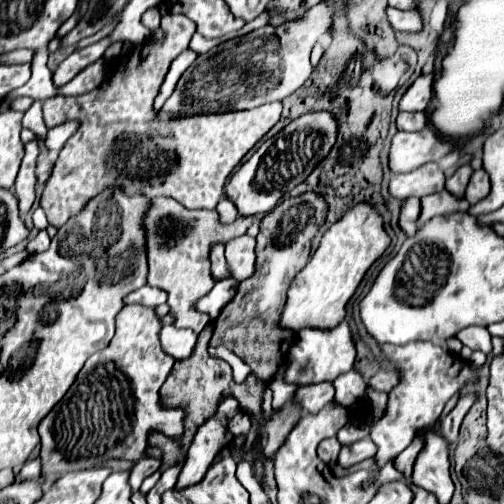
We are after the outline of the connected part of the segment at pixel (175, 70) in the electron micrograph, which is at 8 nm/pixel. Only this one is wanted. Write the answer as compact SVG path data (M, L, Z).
M188 48L174 59L170 65L168 73L166 74L159 94L154 101L155 111L161 109L165 101L173 93L181 75L195 62L197 56L197 53Z

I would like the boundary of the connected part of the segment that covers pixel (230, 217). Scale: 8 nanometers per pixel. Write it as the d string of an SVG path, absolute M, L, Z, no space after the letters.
M223 195L223 199L217 203L217 213L219 213L219 219L221 223L233 223L237 217L239 217L239 211L235 207L235 203Z

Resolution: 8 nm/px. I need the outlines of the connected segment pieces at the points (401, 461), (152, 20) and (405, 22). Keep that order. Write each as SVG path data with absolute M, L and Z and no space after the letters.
M439 423L433 425L433 427L425 427L423 431L419 431L419 433L415 435L415 439L411 441L411 445L409 445L403 453L397 455L397 459L395 459L395 467L397 467L397 471L403 473L405 479L411 479L415 457L417 457L417 453L423 449L423 433L425 433L425 431L437 431L437 429L439 429Z
M147 9L143 13L143 25L149 29L149 31L155 31L159 27L159 21L161 21L161 15L157 9Z
M389 7L387 9L387 17L389 17L389 23L393 25L393 29L397 29L397 31L419 33L423 29L419 11L399 11L399 9Z

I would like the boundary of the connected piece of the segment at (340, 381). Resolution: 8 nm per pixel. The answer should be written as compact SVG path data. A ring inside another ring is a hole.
M351 369L345 375L339 375L335 381L335 401L341 405L351 405L357 399L363 399L365 395L365 379L357 369Z

